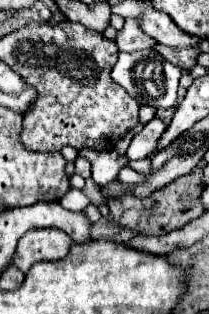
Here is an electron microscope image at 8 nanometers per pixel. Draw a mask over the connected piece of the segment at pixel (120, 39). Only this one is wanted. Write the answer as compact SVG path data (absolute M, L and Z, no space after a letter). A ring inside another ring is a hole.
M132 18L126 20L124 28L118 32L118 36L116 36L114 42L116 42L118 50L122 50L122 52L144 50L144 48L152 48L156 44L156 40L152 40L150 36L146 36Z

